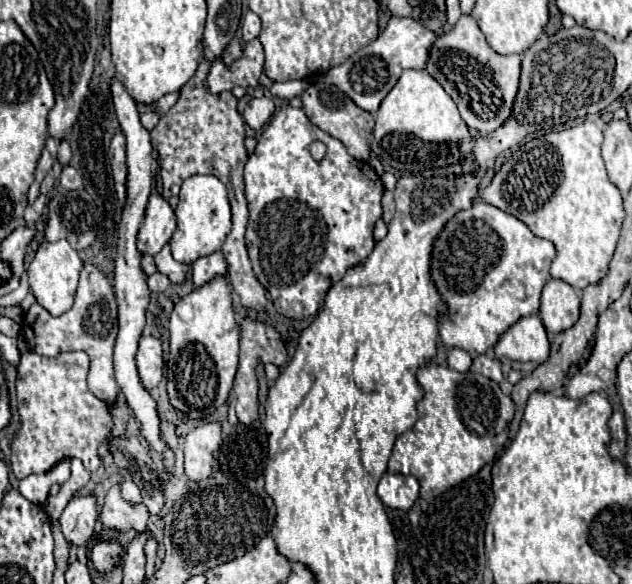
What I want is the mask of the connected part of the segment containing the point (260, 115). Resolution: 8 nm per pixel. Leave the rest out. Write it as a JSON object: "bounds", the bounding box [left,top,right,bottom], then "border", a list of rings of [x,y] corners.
{"bounds":[244,96,274,130],"border":[[[270,96],[252,98],[244,110],[244,120],[252,130],[260,130],[264,124],[268,124],[272,112],[274,112],[274,102]]]}

